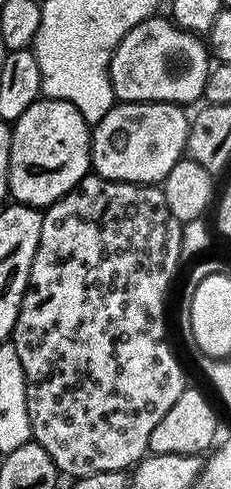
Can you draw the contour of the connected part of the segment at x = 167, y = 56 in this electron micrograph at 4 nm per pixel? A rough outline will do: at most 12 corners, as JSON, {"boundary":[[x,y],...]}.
{"boundary":[[153,17],[112,58],[126,103],[205,98],[214,70],[201,36]]}

